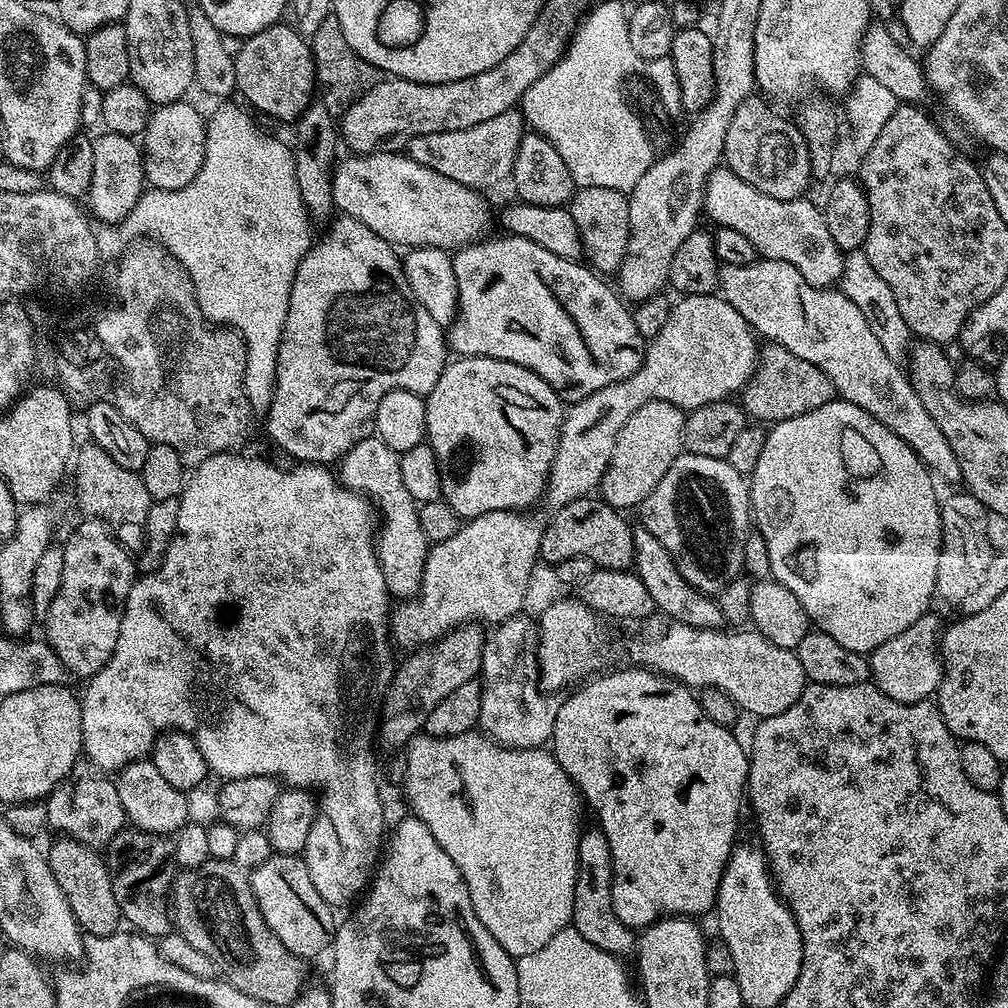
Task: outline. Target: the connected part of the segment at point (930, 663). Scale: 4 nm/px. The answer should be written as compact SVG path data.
M932 615L919 616L911 626L902 630L902 634L894 634L894 638L882 642L882 646L878 646L867 657L871 683L875 684L882 694L903 704L919 704L927 701L937 695L940 686L942 661L938 655L938 641L942 635L942 623L940 624L938 617Z

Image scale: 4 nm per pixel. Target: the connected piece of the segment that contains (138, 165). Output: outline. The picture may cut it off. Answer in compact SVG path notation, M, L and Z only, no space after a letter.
M107 130L101 131L100 137L92 140L94 146L94 178L90 178L86 203L92 207L92 212L105 225L115 226L128 217L130 210L140 200L146 188L144 175L144 154L141 145L133 137L114 134Z

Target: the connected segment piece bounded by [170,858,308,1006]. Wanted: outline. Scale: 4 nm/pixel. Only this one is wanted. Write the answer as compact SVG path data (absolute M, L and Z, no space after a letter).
M209 858L202 866L181 871L180 877L175 877L170 891L171 921L175 931L179 932L182 938L186 938L186 942L190 942L194 950L202 950L202 954L210 958L212 965L219 971L220 968L224 971L221 972L223 979L242 990L242 994L250 994L250 998L270 1002L273 1006L292 1005L306 987L304 979L307 978L308 972L304 969L305 961L286 950L286 946L278 942L274 930L266 926L252 893L249 873L239 868L231 859L216 859Z

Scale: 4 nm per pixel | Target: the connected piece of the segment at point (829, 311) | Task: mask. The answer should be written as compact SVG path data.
M758 258L753 264L746 266L723 265L720 269L718 288L724 300L730 302L730 306L734 306L738 314L742 314L749 328L759 333L765 341L786 346L790 354L798 354L798 358L806 358L806 362L818 366L818 370L822 370L822 374L830 378L839 399L849 400L854 406L866 410L866 414L878 418L882 426L898 434L898 438L905 440L914 450L914 454L924 463L929 473L937 477L940 475L948 484L961 483L962 477L956 455L950 450L950 444L946 442L942 430L938 430L930 414L926 414L926 408L922 406L922 402L912 389L905 369L901 365L899 368L896 365L899 363L890 354L886 354L882 342L878 342L862 310L858 310L858 306L854 306L854 302L850 302L850 298L844 295L843 291L814 286L797 268L790 266L790 262L767 258Z

